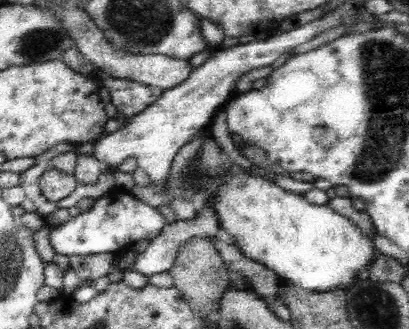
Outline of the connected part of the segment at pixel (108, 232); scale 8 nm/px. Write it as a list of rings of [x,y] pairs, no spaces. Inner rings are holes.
[[[124,193],[116,197],[99,197],[89,210],[72,216],[58,227],[50,227],[48,239],[58,255],[117,254],[140,239],[158,237],[164,226],[164,216],[155,207],[136,199],[131,193]]]

